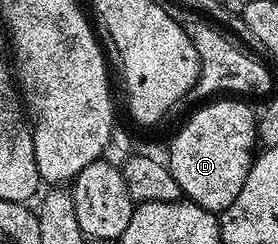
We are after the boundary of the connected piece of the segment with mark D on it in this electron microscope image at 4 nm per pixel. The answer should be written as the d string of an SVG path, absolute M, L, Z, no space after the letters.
M221 97L198 106L169 143L169 172L179 181L182 196L214 213L225 211L239 197L259 147L257 115L245 103L237 97Z

